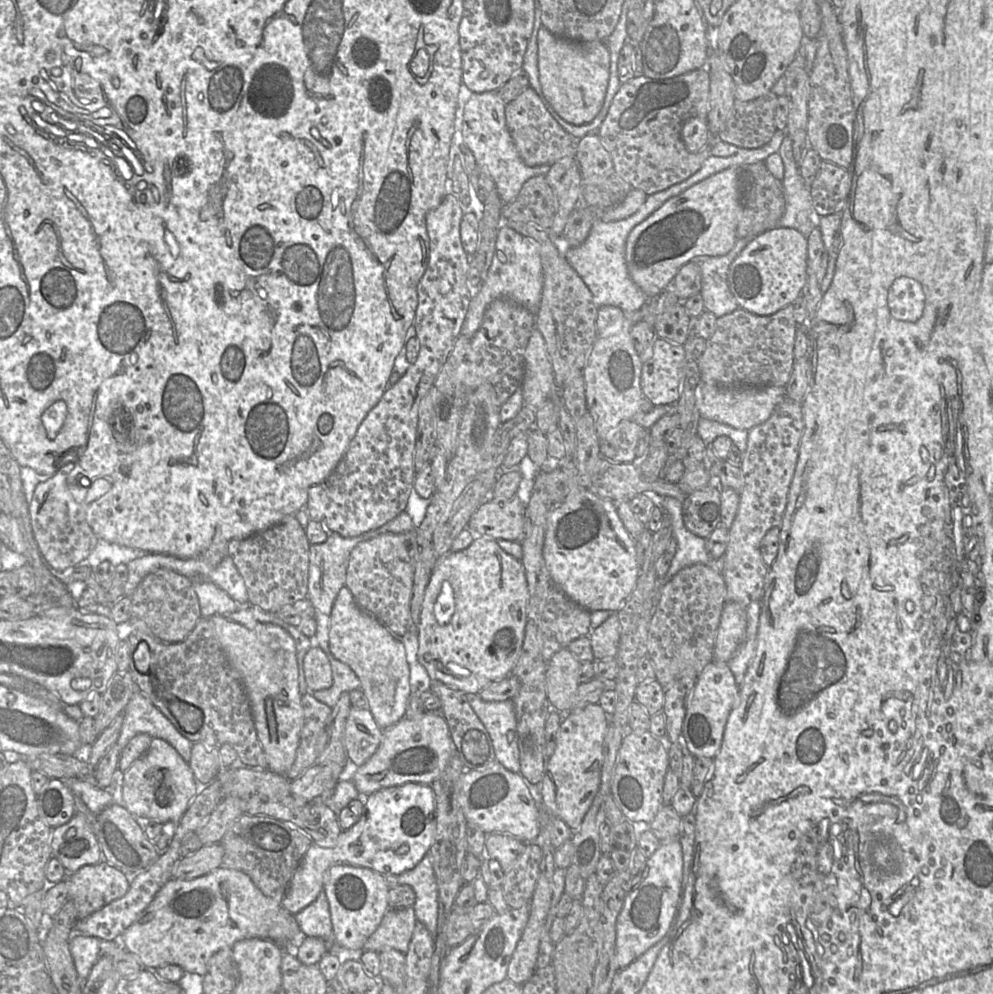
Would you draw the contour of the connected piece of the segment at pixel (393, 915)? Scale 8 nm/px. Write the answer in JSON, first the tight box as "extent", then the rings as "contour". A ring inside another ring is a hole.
{"extent":[362,907,417,954],"contour":[[[413,907],[389,909],[377,930],[365,942],[362,951],[394,949],[406,954],[417,919]]]}

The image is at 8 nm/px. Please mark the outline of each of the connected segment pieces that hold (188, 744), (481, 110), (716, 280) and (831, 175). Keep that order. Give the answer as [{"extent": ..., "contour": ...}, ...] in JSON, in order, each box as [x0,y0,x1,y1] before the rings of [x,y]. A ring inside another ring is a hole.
[{"extent":[116,684,193,763],"contour":[[[136,684],[135,691],[126,705],[123,715],[124,718],[120,735],[116,741],[120,748],[120,752],[122,752],[131,738],[137,734],[144,733],[150,735],[152,738],[160,738],[167,741],[187,763],[190,761],[193,742],[185,738],[177,731],[173,724],[163,715],[163,713],[139,691]]]},{"extent":[462,91,551,204],"contour":[[[497,91],[472,93],[464,108],[462,136],[463,144],[474,154],[477,166],[492,178],[502,202],[508,204],[518,196],[529,178],[546,176],[551,165],[531,167],[523,162],[507,128],[505,108],[506,103]]]},{"extent":[699,238,754,318],"contour":[[[739,238],[729,253],[699,259],[702,272],[701,295],[705,310],[717,318],[739,308],[728,285],[728,271],[732,262],[754,238]]]},{"extent":[810,160,851,215],"contour":[[[822,160],[816,178],[810,186],[817,215],[842,213],[848,201],[851,184],[850,169]]]}]

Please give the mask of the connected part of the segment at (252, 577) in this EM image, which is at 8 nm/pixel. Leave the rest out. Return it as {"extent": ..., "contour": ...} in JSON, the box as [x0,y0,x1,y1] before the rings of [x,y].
{"extent":[228,515,310,612],"contour":[[[288,515],[276,525],[247,538],[230,540],[228,554],[244,579],[248,605],[275,612],[306,599],[310,545],[305,529],[294,515]]]}

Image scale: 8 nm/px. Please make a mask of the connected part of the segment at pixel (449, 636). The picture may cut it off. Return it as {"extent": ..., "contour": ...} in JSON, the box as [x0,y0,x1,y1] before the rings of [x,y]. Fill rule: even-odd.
{"extent":[417,536,529,694],"contour":[[[476,536],[472,543],[464,550],[449,552],[436,563],[429,583],[426,587],[422,607],[417,625],[418,651],[417,660],[426,669],[431,680],[438,680],[445,685],[462,691],[466,694],[478,693],[487,685],[500,681],[511,674],[520,654],[525,637],[525,626],[527,622],[527,605],[529,602],[529,591],[525,568],[521,560],[506,553],[497,543],[496,539],[490,536]]]}

